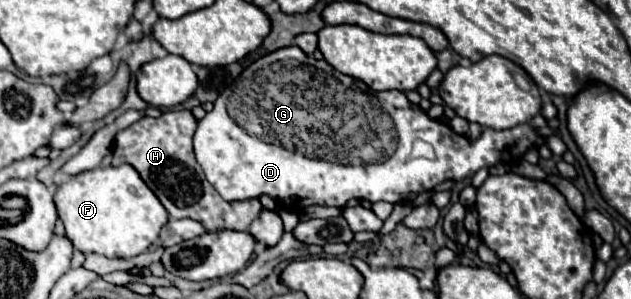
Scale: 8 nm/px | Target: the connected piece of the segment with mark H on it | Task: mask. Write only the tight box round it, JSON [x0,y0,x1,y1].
[113,110,261,232]

